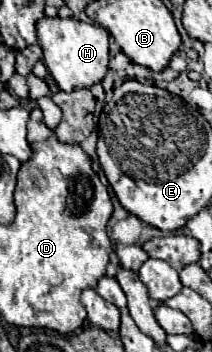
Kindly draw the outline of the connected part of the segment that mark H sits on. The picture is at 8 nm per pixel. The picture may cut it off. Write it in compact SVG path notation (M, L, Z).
M45 17L37 23L37 41L51 77L63 91L91 87L99 83L109 69L109 33L101 25L81 23L73 17Z

